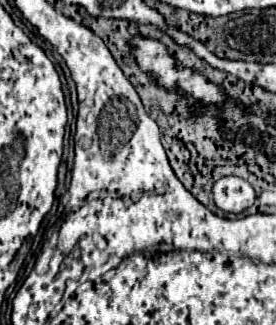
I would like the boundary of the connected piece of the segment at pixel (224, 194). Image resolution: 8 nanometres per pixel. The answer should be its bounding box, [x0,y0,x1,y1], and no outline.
[213,176,255,214]

